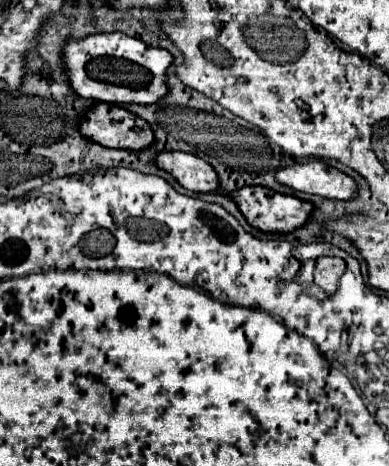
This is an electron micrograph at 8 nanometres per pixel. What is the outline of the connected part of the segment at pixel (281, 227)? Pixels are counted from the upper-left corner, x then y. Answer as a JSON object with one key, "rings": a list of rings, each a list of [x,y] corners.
{"rings":[[[243,187],[229,195],[237,203],[239,211],[245,215],[247,223],[251,227],[255,227],[259,231],[267,231],[267,233],[291,233],[291,231],[303,227],[315,209],[313,203],[309,203],[309,201],[301,201],[293,195],[283,195],[283,193],[277,193],[267,187]]]}

